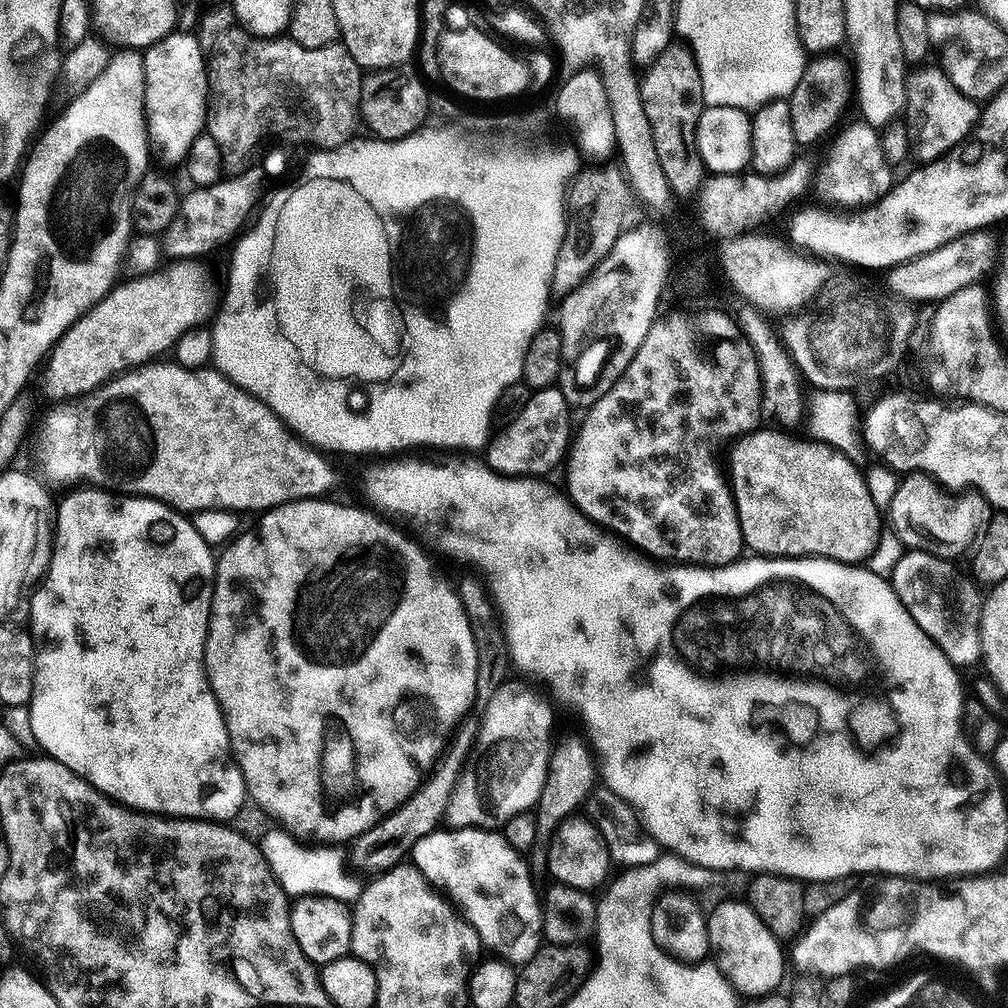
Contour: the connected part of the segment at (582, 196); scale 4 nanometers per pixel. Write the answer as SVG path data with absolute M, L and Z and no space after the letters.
M604 162L601 168L581 167L572 177L566 188L566 208L576 220L584 220L580 232L588 245L585 248L565 246L558 250L552 275L552 291L556 294L567 294L579 286L597 266L612 252L614 242L625 231L628 220L628 199L634 193L624 169L619 163Z

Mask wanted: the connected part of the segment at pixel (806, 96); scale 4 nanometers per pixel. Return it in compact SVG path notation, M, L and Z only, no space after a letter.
M822 54L816 60L805 67L802 78L798 82L798 86L794 86L791 96L787 97L790 106L790 126L794 126L794 138L797 145L816 144L836 123L840 120L840 115L844 112L844 107L848 104L848 99L854 96L854 76L848 68L839 60L839 55Z

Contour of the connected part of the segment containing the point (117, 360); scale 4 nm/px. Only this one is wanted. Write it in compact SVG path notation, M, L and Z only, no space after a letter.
M180 262L165 276L160 276L161 274L136 276L131 278L132 280L125 279L117 283L116 287L107 292L88 313L61 334L60 340L43 361L42 371L39 373L41 394L48 400L56 400L52 402L68 402L64 400L75 401L77 398L83 398L120 373L163 357L160 355L167 348L168 351L175 349L178 338L186 334L186 330L203 325L213 311L208 280L204 277L202 269L191 268L190 265L192 264L188 262Z

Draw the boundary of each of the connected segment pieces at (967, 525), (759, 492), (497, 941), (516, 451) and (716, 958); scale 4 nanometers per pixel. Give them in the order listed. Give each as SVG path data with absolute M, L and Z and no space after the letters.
M923 472L905 475L896 485L894 498L887 506L886 516L892 519L891 531L908 550L919 550L952 560L969 551L979 535L993 519L994 512L979 492L964 490L957 494L945 490Z
M757 430L744 435L731 445L732 453L728 456L728 468L730 473L730 487L732 497L736 503L736 513L740 519L740 529L744 535L744 543L755 555L766 556L769 558L787 558L789 556L821 556L827 560L837 560L843 564L860 564L867 561L868 555L878 546L882 525L882 510L876 505L876 498L865 473L854 462L850 461L839 450L832 448L828 444L819 443L812 438L806 440L795 440L795 435L789 434L784 430L776 432L763 432Z
M448 826L443 830L431 832L413 846L410 864L433 888L446 894L447 899L458 906L464 919L468 920L480 935L481 945L485 949L493 948L497 957L507 960L513 966L519 966L534 958L534 954L541 948L544 926L541 893L536 893L536 888L532 885L534 877L527 859L521 852L514 850L514 846L510 846L510 842L506 842L506 838L499 831L490 828Z
M558 386L550 388L537 388L532 393L532 397L526 402L526 406L522 406L522 414L518 414L510 421L503 425L504 429L497 431L491 437L490 443L487 445L486 463L489 468L493 468L495 472L502 476L513 476L515 478L544 478L547 472L559 462L565 459L568 448L568 435L573 435L574 424L572 428L572 412L568 399L564 397L564 392Z
M743 899L724 900L714 905L707 918L711 959L733 989L744 998L775 993L779 989L776 987L784 980L786 952L780 949L781 941L769 930L766 922L762 922Z

